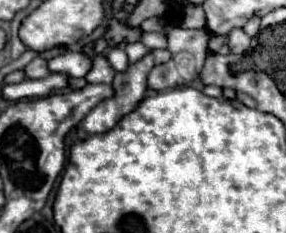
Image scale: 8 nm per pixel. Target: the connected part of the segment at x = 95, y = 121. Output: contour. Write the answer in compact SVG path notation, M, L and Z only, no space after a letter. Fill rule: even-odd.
M148 51L140 61L130 63L126 71L116 73L112 81L112 97L100 101L82 121L86 133L106 133L124 115L134 111L146 95L146 79L154 67L154 57Z

